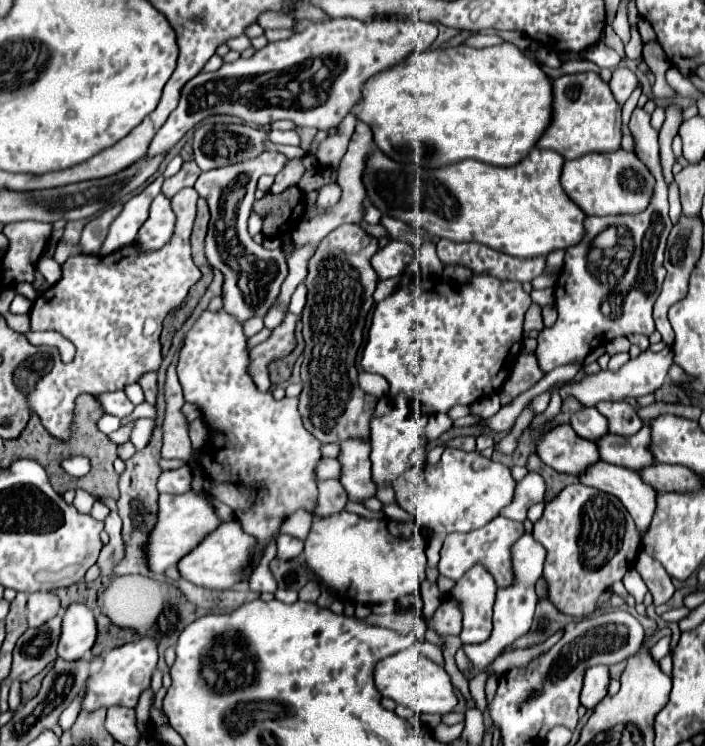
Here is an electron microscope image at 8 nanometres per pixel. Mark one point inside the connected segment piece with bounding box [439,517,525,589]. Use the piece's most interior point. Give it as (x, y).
(489, 546)

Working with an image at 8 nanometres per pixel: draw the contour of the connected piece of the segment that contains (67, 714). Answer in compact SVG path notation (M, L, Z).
M85 689L77 695L77 699L73 699L73 703L61 713L61 727L63 729L69 729L71 725L73 725L73 721L77 719L77 715L79 715L79 709L81 709L81 695L85 693Z

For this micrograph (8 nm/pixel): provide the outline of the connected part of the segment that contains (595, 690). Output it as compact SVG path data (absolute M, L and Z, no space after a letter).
M601 665L591 667L585 673L581 705L585 705L587 709L593 709L607 695L607 687L609 687L609 667L601 667Z

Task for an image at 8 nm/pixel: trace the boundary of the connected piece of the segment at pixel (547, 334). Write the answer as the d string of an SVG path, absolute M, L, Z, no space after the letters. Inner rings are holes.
M635 109L633 117L629 121L629 129L633 133L635 141L635 155L649 167L651 175L655 175L655 191L657 197L649 201L649 207L637 215L607 215L607 217L585 217L585 239L581 243L567 247L565 253L565 267L559 275L557 287L555 287L555 301L559 309L559 317L555 325L549 329L543 329L539 333L539 347L537 347L537 359L539 367L549 373L551 369L559 365L567 365L573 361L583 361L589 351L607 345L607 341L619 337L619 335L633 335L643 333L651 335L655 331L653 323L653 303L657 295L661 293L661 285L665 279L665 267L663 267L663 251L665 241L671 231L671 219L669 219L669 203L667 203L667 183L663 179L661 161L659 161L659 145L657 145L657 131L649 123L649 115L643 109ZM607 227L625 227L629 229L633 237L633 255L629 259L627 269L617 279L617 283L603 283L587 269L587 255L593 239L605 231Z

